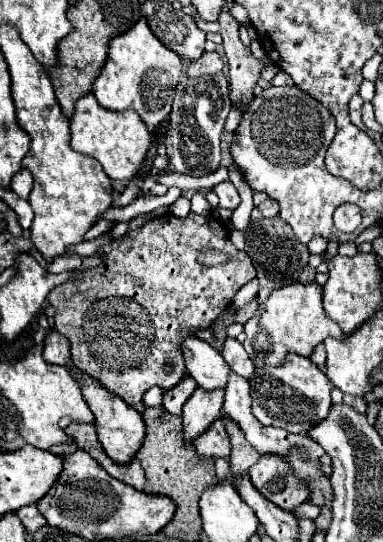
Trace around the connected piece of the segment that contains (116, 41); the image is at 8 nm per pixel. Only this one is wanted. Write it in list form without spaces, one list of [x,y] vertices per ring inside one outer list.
[[[142,17],[132,29],[128,29],[124,35],[118,35],[110,41],[110,55],[108,55],[108,61],[100,73],[100,77],[94,81],[94,95],[98,99],[98,103],[104,107],[104,109],[110,109],[110,111],[136,111],[140,115],[140,119],[148,125],[150,131],[154,131],[162,121],[168,119],[170,115],[170,109],[172,109],[172,93],[174,93],[174,87],[178,85],[178,79],[180,79],[180,73],[182,73],[182,59],[172,53],[170,49],[166,49],[150,31],[146,19]]]

